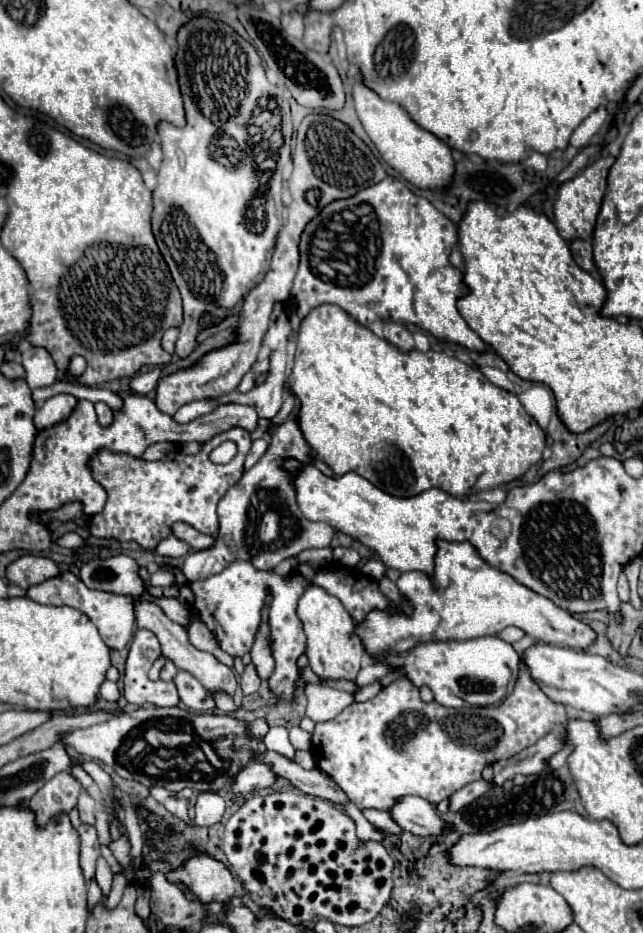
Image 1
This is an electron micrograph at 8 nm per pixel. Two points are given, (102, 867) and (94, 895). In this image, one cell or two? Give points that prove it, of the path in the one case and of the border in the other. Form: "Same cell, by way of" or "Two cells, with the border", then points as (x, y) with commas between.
Two cells, with the border (95, 877), (96, 882), (100, 885), (100, 888), (102, 889), (102, 894), (104, 898)

